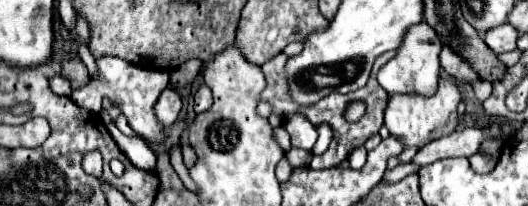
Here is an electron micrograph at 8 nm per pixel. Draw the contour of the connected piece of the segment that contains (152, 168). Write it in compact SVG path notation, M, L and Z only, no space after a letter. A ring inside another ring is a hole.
M106 112L102 114L102 120L108 126L108 132L116 140L116 144L120 146L120 150L128 156L128 160L134 166L140 166L140 170L146 170L146 172L156 174L156 154L150 150L150 146L142 138L128 138L128 136L124 136L116 128L116 124L112 124L112 118L106 116Z

